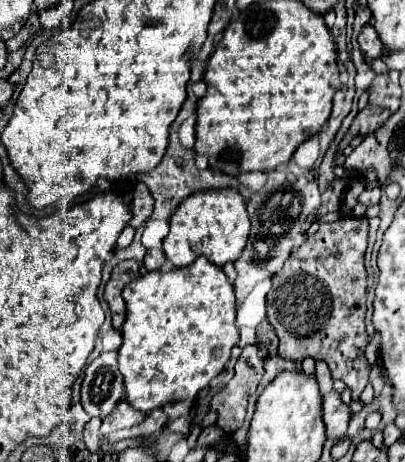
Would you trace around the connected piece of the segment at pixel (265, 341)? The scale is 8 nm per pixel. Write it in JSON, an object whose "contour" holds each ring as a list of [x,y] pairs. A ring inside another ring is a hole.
{"contour":[[[264,318],[262,320],[262,324],[258,326],[258,330],[256,330],[256,334],[258,334],[258,348],[262,350],[268,350],[270,354],[274,354],[276,352],[276,348],[278,348],[278,336],[276,336],[276,332],[274,332],[274,328],[270,326],[270,322]]]}

